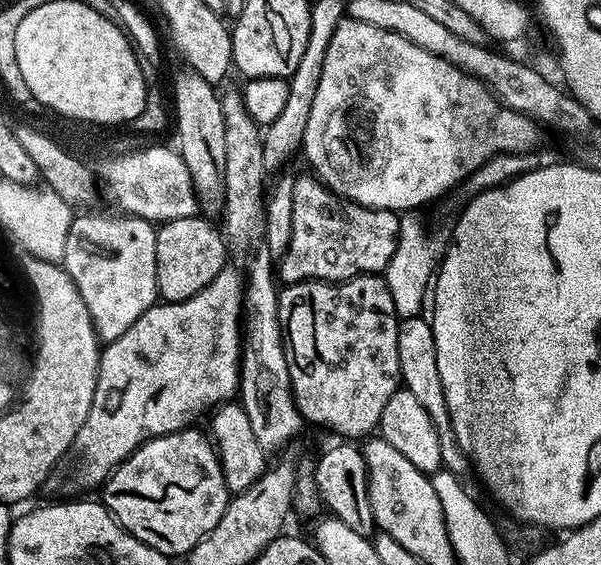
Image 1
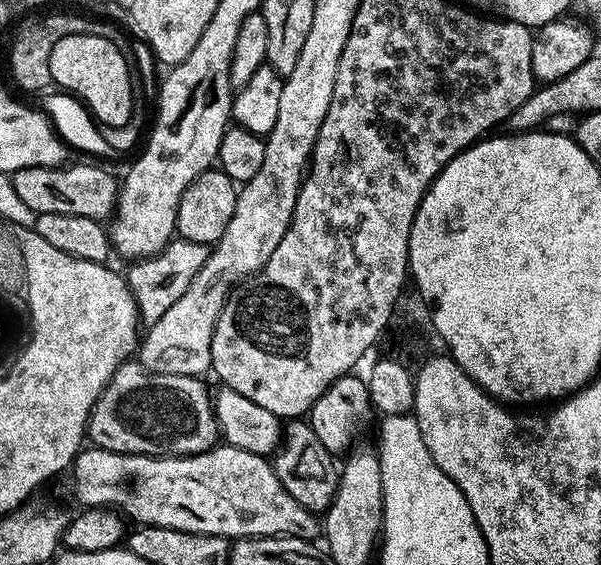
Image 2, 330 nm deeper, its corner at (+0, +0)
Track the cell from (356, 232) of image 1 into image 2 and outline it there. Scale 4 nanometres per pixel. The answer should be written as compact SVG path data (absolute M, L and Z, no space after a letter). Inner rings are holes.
M173 238L156 256L137 260L129 267L132 269L126 272L128 288L145 325L158 322L158 318L162 318L162 314L166 314L166 310L170 310L170 306L174 306L174 302L182 298L182 294L186 294L190 282L198 274L198 270L202 270L209 251L209 245Z

